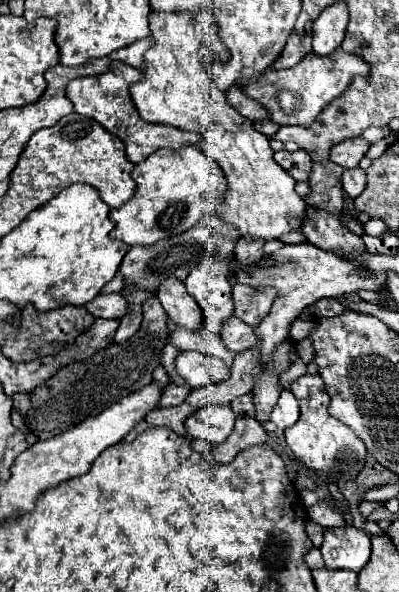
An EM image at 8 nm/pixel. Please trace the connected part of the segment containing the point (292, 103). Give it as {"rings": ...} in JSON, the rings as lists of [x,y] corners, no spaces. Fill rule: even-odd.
{"rings":[[[342,48],[334,50],[334,54],[322,58],[314,52],[310,52],[302,62],[298,62],[294,68],[288,70],[266,70],[262,78],[254,84],[246,86],[246,94],[254,100],[258,100],[266,110],[272,122],[284,126],[284,124],[300,124],[310,126],[318,114],[332,104],[336,98],[340,98],[352,80],[356,76],[368,76],[368,64],[358,54],[346,54]]]}

